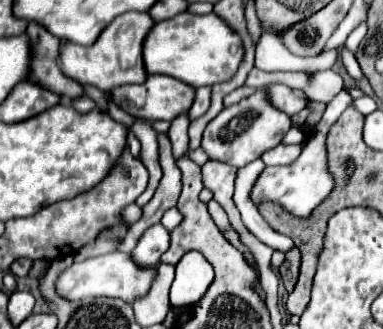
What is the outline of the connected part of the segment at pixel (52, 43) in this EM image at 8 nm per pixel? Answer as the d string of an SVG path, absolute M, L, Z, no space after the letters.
M29 22L27 34L33 42L33 62L31 62L31 80L39 80L45 88L53 88L53 92L59 92L65 100L77 98L83 94L81 84L75 80L63 76L59 68L59 38L51 36L43 26L37 22Z

